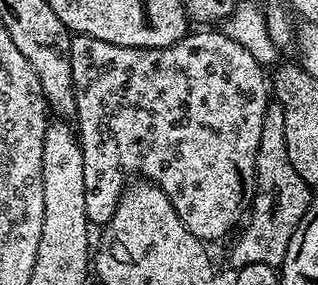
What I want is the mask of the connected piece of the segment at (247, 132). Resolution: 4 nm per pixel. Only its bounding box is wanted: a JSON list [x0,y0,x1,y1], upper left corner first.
[70,31,270,243]

